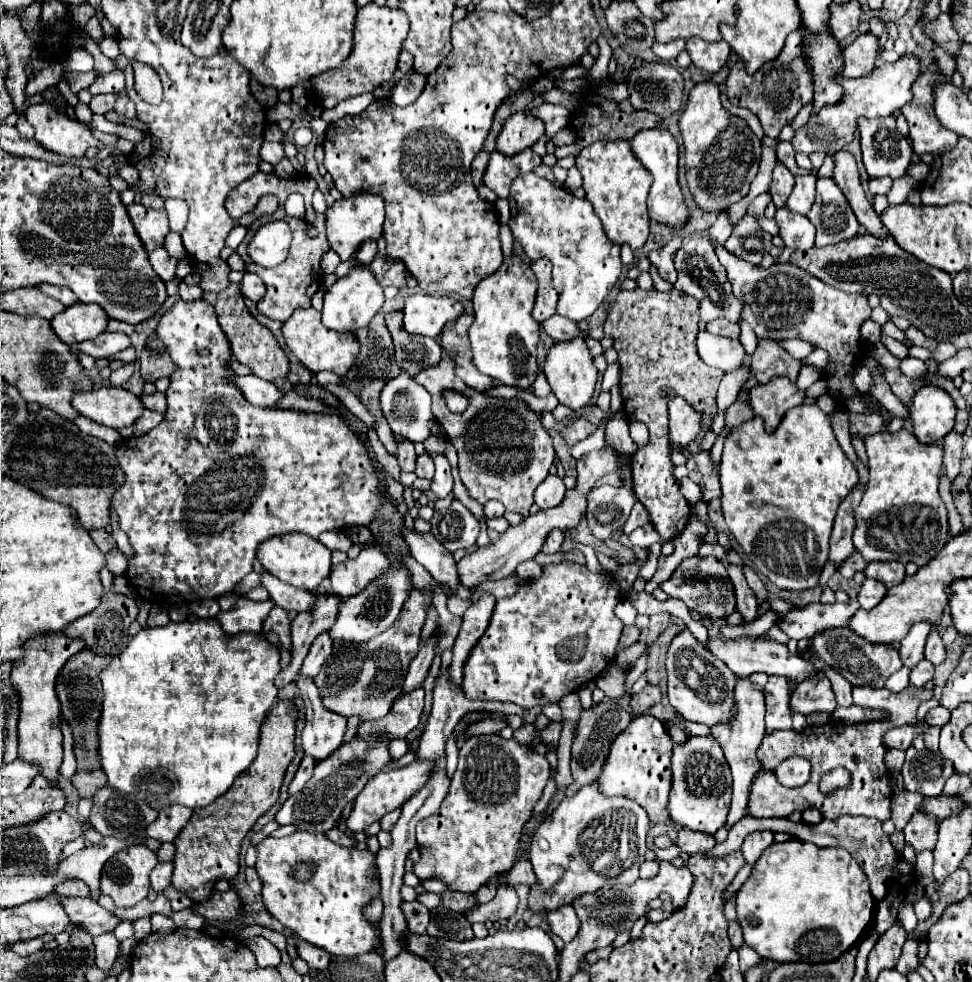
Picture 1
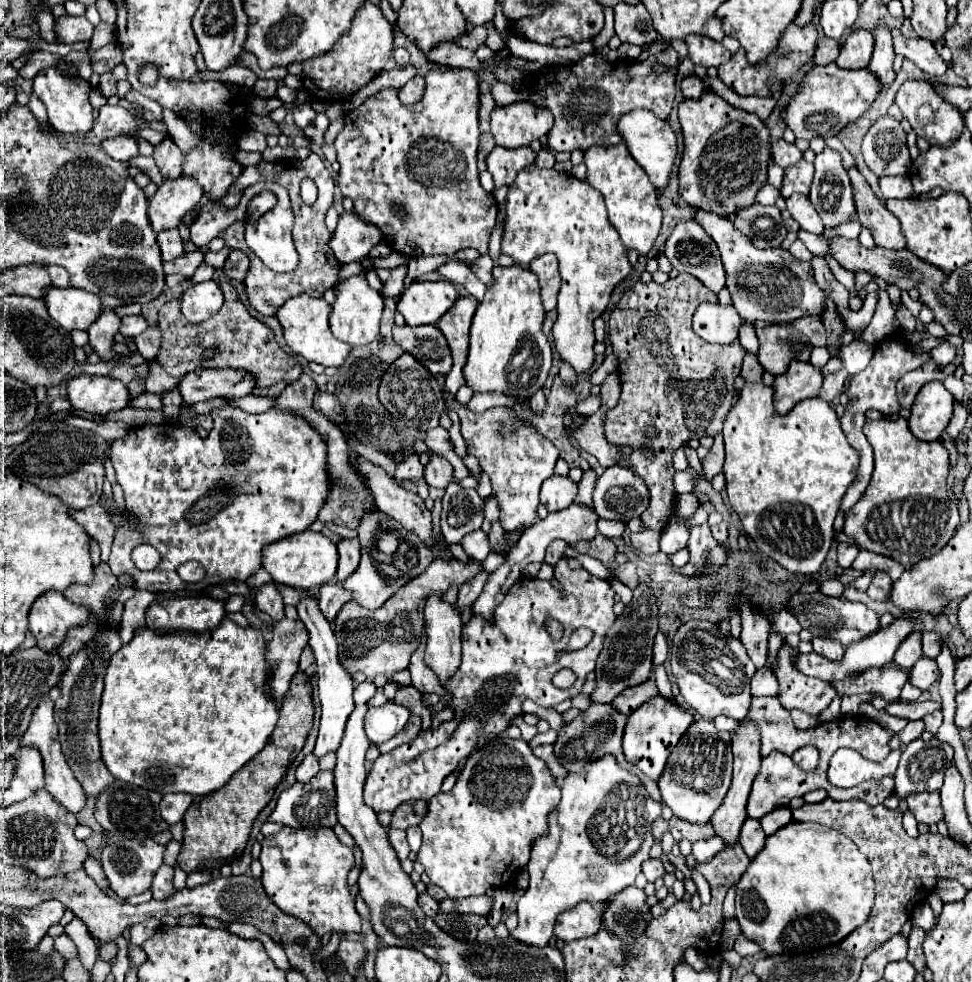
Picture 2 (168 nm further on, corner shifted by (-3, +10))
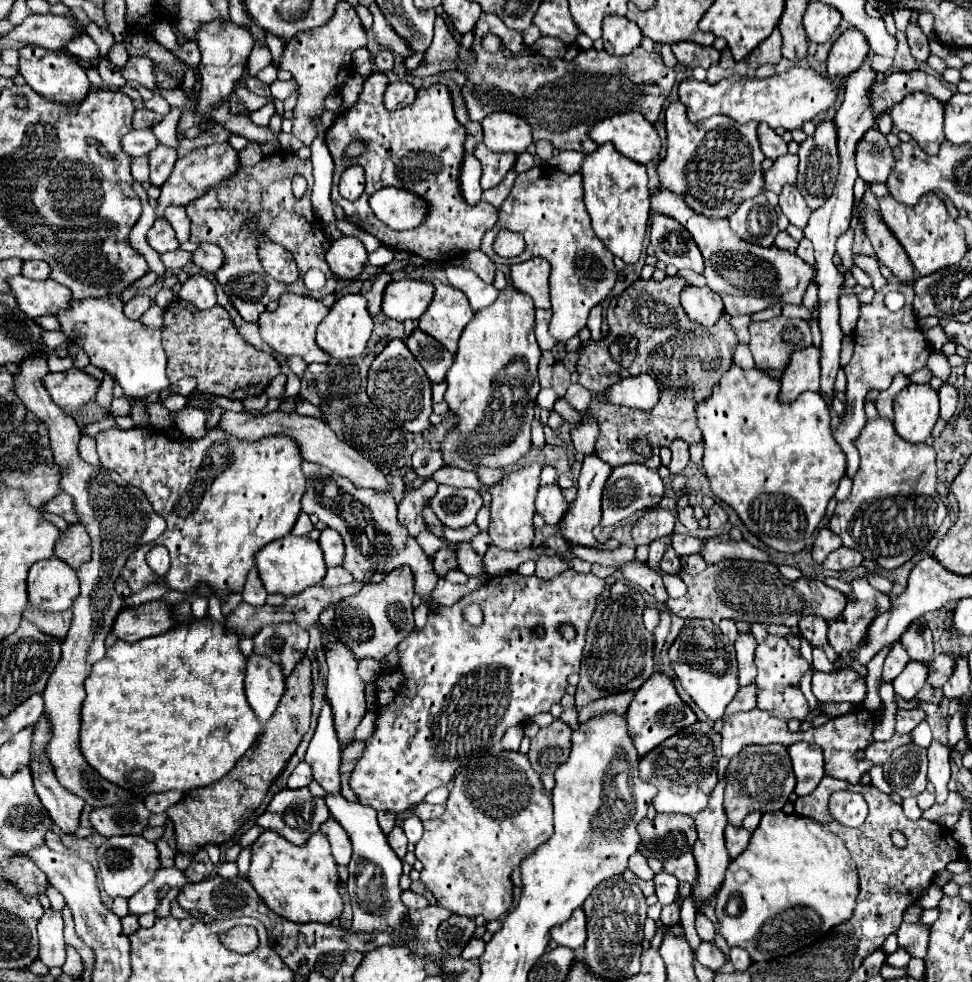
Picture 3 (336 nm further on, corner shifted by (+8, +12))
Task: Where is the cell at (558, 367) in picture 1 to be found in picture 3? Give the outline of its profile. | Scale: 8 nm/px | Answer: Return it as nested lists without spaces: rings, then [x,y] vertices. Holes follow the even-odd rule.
[[[538,166],[518,174],[510,196],[500,206],[498,222],[486,232],[480,248],[496,264],[512,266],[522,262],[522,256],[542,256],[550,262],[550,298],[554,312],[550,334],[558,342],[570,340],[586,326],[588,312],[610,294],[616,282],[614,256],[594,234],[582,196],[582,176],[578,172],[566,174],[552,166]],[[502,228],[524,236],[526,248],[520,256],[502,258],[494,252],[494,240]]]

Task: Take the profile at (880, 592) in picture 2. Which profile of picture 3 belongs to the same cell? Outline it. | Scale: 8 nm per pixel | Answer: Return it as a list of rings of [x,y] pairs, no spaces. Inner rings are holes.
[[[854,578],[850,586],[854,600],[846,598],[842,616],[828,622],[828,642],[836,652],[850,652],[850,648],[858,648],[872,620],[890,610],[892,604],[890,596],[872,588],[866,578]]]

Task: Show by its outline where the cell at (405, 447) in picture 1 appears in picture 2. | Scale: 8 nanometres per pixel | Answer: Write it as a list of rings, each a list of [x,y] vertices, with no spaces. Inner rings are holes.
[[[409,454],[409,456],[405,456],[401,462],[399,462],[399,466],[397,466],[397,470],[395,470],[395,478],[397,480],[405,480],[405,478],[411,478],[411,480],[417,480],[417,484],[419,484],[419,496],[421,498],[427,498],[427,484],[425,484],[425,480],[423,480],[423,464],[419,462],[419,454]]]

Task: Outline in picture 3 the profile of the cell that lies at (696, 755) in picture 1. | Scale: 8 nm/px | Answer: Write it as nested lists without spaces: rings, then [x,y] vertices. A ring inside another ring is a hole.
[[[696,722],[666,738],[662,744],[640,758],[640,778],[658,788],[658,794],[652,800],[656,812],[678,812],[696,816],[706,808],[710,794],[718,784],[718,744],[720,734],[704,722]]]

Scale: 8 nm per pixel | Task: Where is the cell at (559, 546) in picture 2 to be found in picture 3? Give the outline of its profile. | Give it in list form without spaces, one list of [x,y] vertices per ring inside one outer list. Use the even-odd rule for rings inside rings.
[[[542,556],[536,560],[536,576],[540,580],[552,580],[554,576],[560,576],[568,570],[568,564],[556,556]]]

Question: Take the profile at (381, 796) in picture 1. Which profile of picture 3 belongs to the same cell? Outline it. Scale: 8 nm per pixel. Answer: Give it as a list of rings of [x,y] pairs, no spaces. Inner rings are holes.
[[[568,570],[550,582],[510,572],[488,578],[486,584],[462,596],[454,606],[438,606],[438,612],[428,612],[426,626],[414,630],[398,644],[398,666],[394,670],[382,670],[376,678],[376,730],[370,740],[364,740],[366,748],[356,760],[348,782],[360,804],[398,814],[422,802],[430,790],[448,786],[458,768],[472,756],[490,752],[508,728],[524,726],[532,716],[550,712],[552,704],[558,704],[566,694],[568,676],[580,670],[586,628],[596,608],[594,598],[604,586],[606,582],[602,578],[576,570]],[[472,602],[480,604],[484,612],[484,622],[478,628],[468,626],[462,618],[464,606]],[[560,624],[572,624],[576,628],[576,638],[572,642],[560,636]],[[532,626],[542,626],[546,634],[542,638],[532,636]]]

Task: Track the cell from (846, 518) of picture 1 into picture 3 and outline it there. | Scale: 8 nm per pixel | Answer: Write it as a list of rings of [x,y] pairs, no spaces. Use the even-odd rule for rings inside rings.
[[[886,284],[880,288],[870,304],[860,306],[860,320],[854,332],[854,354],[852,360],[844,366],[846,378],[848,378],[848,390],[846,390],[846,400],[848,408],[842,414],[840,428],[834,432],[834,438],[842,452],[846,454],[846,472],[850,476],[856,474],[858,468],[858,450],[854,446],[854,438],[866,424],[866,414],[864,414],[864,398],[866,394],[876,388],[876,390],[886,390],[888,384],[894,380],[896,374],[912,374],[920,368],[926,366],[926,360],[930,356],[930,344],[924,338],[924,330],[918,326],[918,320],[912,310],[912,300],[914,300],[914,290],[906,284]],[[890,290],[900,290],[906,296],[906,306],[898,312],[890,312],[882,298]]]

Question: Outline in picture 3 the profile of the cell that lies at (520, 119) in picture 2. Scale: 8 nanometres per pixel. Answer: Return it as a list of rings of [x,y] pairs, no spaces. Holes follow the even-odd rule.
[[[494,112],[482,120],[484,144],[494,152],[524,152],[532,140],[530,126],[510,112]]]

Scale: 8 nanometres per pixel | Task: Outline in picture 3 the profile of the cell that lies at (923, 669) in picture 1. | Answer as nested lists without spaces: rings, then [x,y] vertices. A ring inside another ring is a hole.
[[[908,662],[906,668],[900,672],[900,676],[892,682],[896,696],[900,696],[902,700],[912,700],[920,688],[926,684],[926,676],[928,676],[928,666],[922,662]]]

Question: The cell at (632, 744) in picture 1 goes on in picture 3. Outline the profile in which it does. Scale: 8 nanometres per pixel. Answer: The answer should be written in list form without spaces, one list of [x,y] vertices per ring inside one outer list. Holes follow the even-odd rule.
[[[656,672],[634,694],[634,700],[630,702],[626,718],[628,718],[628,730],[634,736],[636,750],[640,756],[644,756],[646,752],[650,752],[650,748],[656,748],[662,740],[680,732],[680,728],[690,726],[694,722],[694,710],[678,696],[672,678],[664,672]]]

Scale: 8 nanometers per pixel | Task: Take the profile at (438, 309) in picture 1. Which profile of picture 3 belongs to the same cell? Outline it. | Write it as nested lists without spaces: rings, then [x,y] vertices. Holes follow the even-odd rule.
[[[392,280],[382,298],[382,312],[398,322],[418,320],[434,298],[434,286],[422,280]]]

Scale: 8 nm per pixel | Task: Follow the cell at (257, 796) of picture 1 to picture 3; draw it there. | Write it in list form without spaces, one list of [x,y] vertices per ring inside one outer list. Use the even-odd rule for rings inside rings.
[[[302,658],[292,670],[292,674],[286,678],[284,696],[274,716],[262,726],[262,734],[250,748],[250,752],[246,752],[246,756],[242,756],[242,760],[238,760],[238,764],[222,780],[218,780],[218,784],[188,792],[182,798],[182,802],[166,810],[176,828],[178,852],[194,854],[208,842],[222,844],[236,834],[236,830],[260,806],[268,788],[286,768],[288,760],[292,758],[292,754],[296,752],[298,744],[302,742],[304,734],[310,728],[310,718],[312,718],[312,662],[310,658]]]

